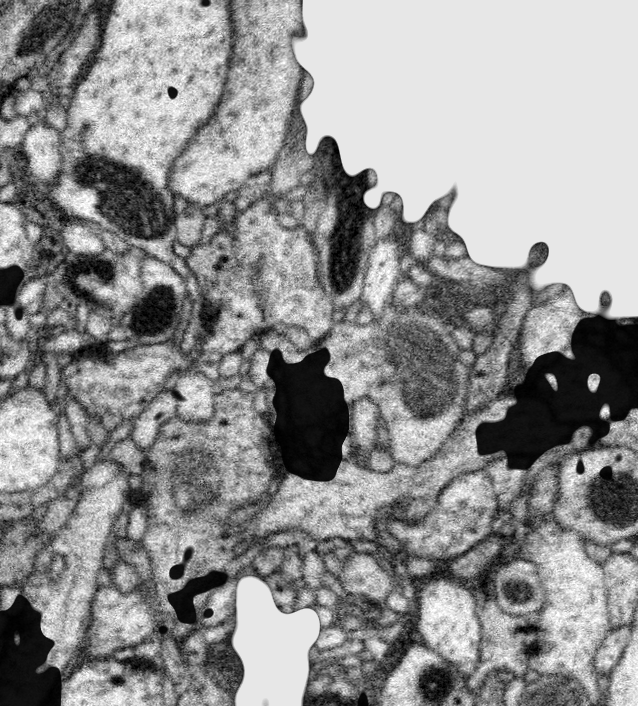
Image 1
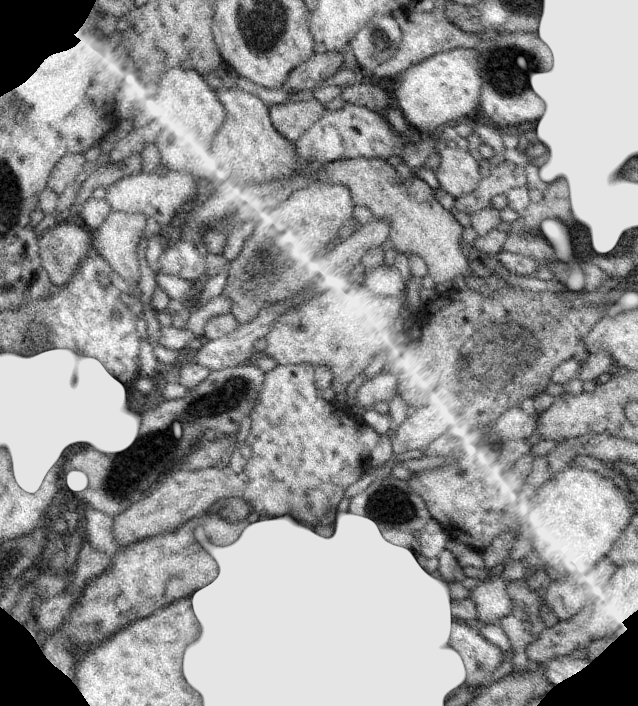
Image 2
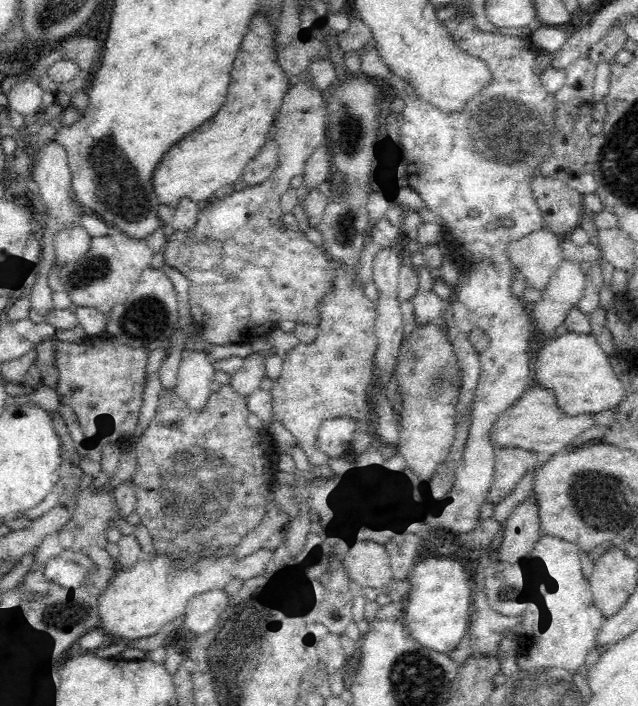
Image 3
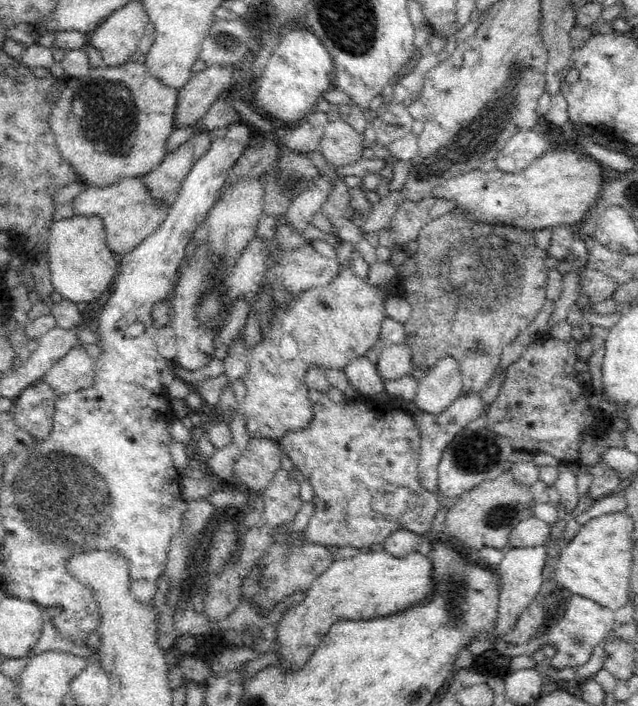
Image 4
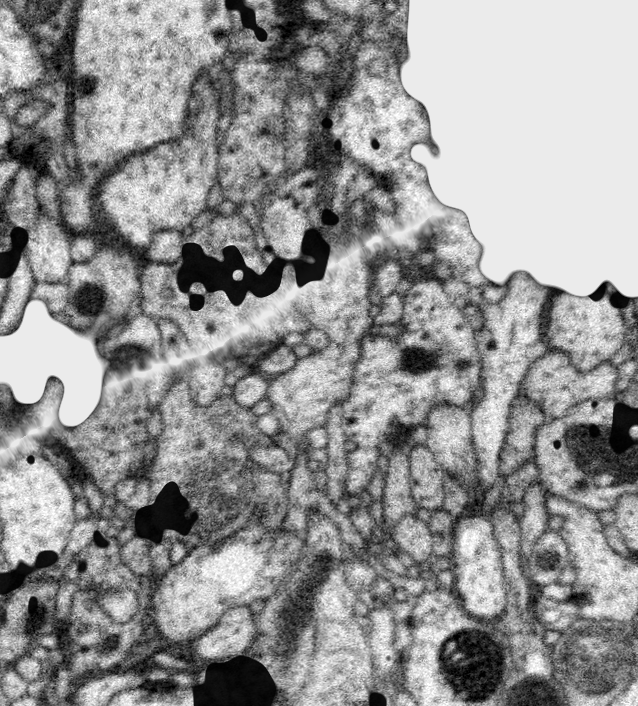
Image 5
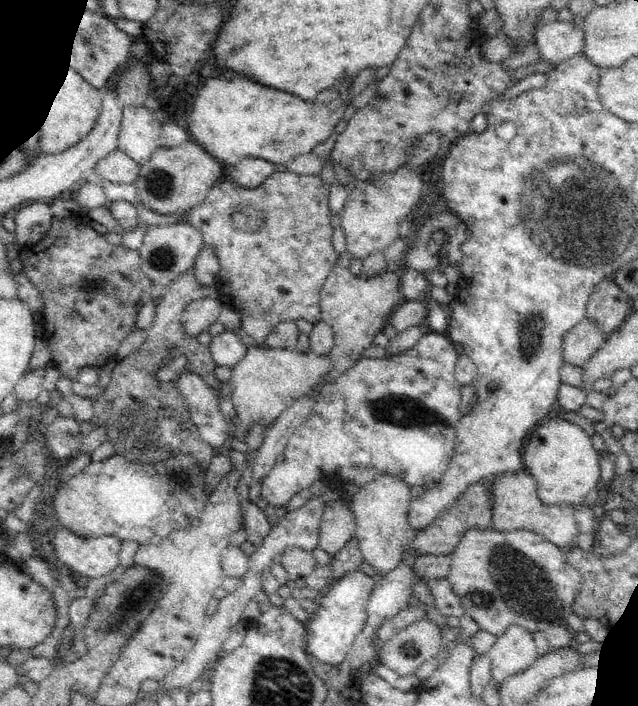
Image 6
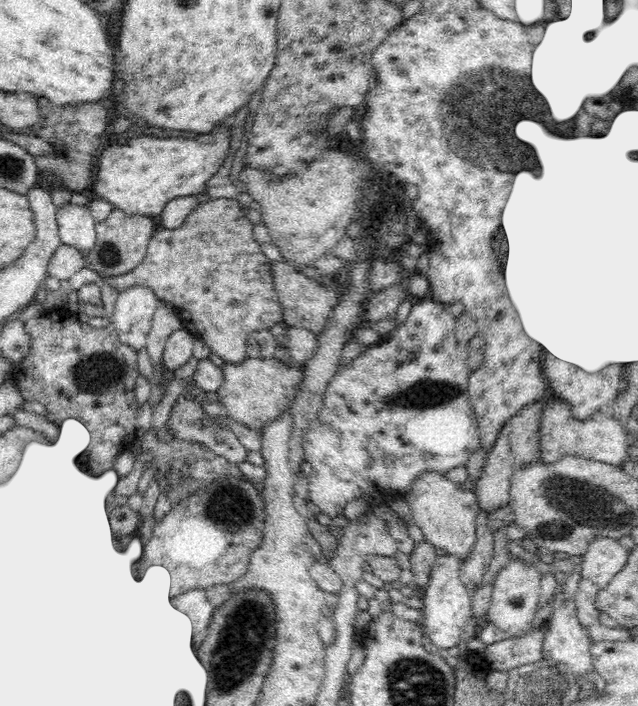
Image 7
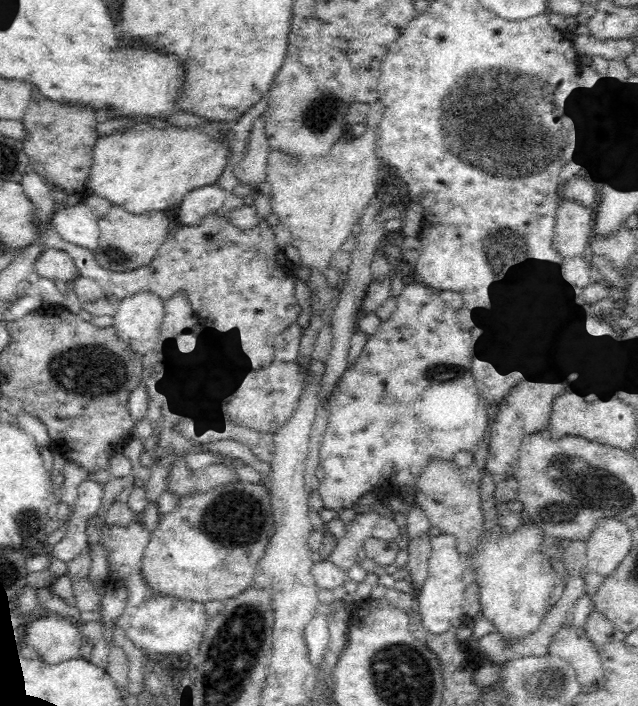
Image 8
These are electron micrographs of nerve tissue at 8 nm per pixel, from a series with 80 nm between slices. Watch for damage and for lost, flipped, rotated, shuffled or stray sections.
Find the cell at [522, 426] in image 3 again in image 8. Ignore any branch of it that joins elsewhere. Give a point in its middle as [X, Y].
[609, 422]

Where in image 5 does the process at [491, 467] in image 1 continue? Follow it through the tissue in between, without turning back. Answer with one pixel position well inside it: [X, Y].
[525, 416]

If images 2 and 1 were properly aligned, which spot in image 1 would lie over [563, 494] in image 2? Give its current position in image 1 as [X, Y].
[40, 455]

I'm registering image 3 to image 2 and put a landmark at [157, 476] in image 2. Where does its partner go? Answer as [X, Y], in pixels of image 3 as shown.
[327, 137]

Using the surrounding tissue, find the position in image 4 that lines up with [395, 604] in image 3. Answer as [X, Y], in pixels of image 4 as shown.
[337, 96]

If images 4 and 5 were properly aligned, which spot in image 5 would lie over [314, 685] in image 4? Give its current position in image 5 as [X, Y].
[173, 53]

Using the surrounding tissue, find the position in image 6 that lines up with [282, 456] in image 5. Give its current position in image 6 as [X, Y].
[223, 432]

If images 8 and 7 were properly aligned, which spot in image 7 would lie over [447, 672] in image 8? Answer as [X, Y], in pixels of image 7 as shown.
[455, 683]

